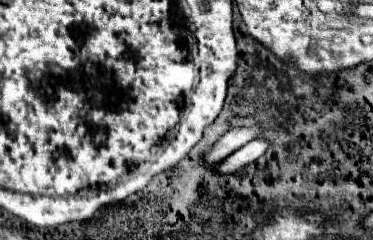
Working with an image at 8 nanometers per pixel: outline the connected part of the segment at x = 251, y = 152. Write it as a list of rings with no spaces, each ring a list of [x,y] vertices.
[[[251,140],[245,146],[241,146],[239,150],[235,150],[231,156],[227,156],[223,162],[219,162],[217,166],[213,166],[213,174],[217,176],[225,176],[225,174],[235,174],[237,170],[241,170],[243,166],[251,164],[253,160],[257,160],[261,154],[265,154],[267,150],[267,142],[265,140]]]

